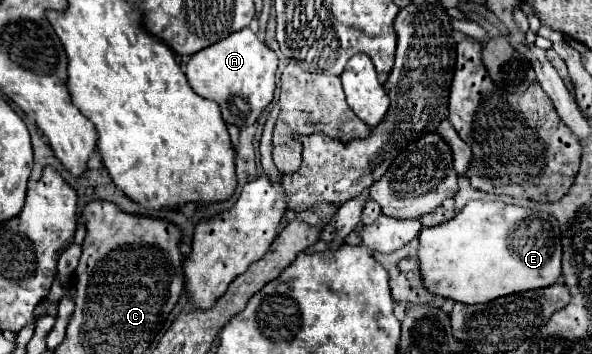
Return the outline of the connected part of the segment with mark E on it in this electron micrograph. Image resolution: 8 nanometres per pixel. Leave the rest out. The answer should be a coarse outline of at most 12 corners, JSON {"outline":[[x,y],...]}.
{"outline":[[470,201],[422,227],[424,287],[478,305],[550,287],[554,217]]}

